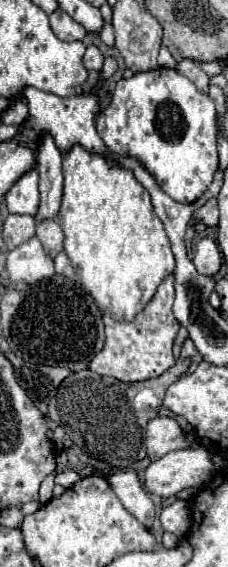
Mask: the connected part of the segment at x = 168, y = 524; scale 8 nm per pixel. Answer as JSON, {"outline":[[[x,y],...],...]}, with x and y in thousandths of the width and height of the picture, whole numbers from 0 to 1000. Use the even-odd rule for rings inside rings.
{"outline":[[[776,882],[768,889],[715,896],[697,910],[706,928],[724,938],[759,938],[768,945],[811,945],[829,938],[829,921],[838,921],[838,896],[820,885]]]}

